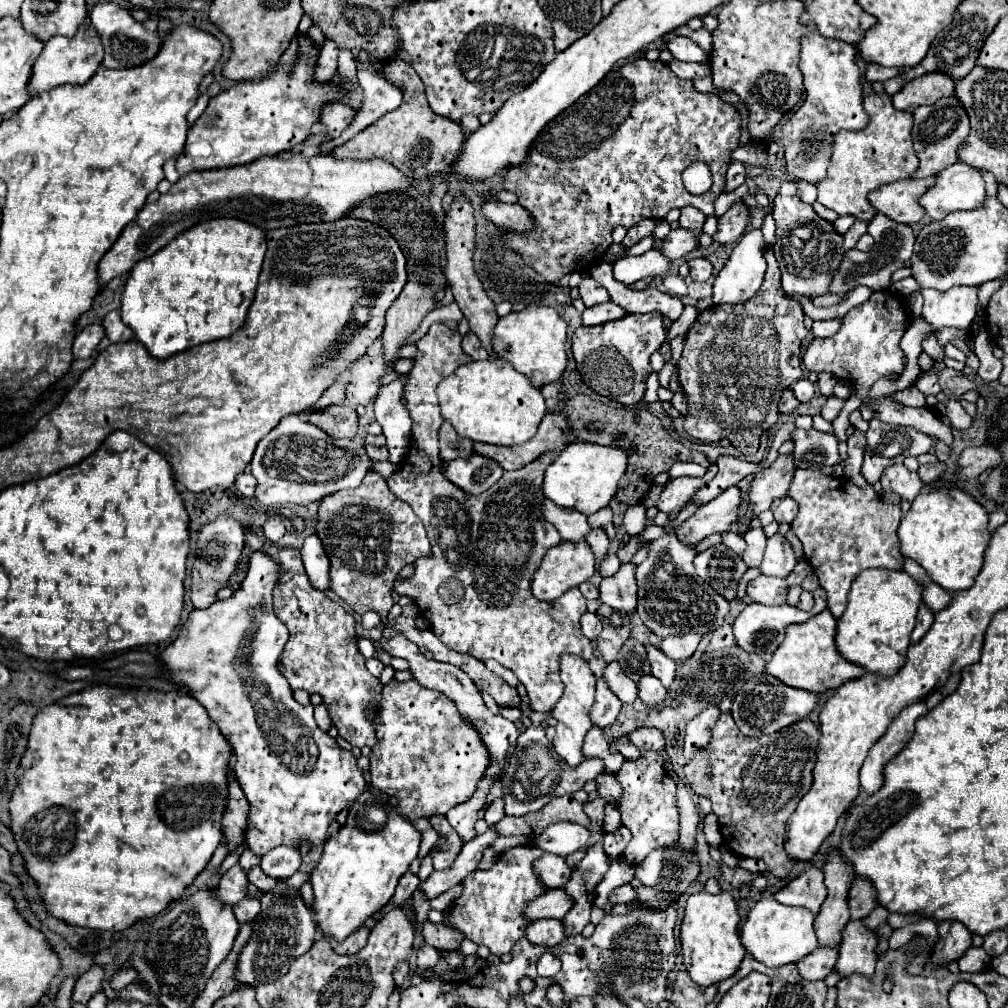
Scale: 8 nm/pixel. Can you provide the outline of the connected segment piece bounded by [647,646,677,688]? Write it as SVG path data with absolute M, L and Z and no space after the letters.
M647 646L647 652L649 652L649 662L651 662L653 676L657 676L663 682L665 688L671 688L671 684L675 680L675 668L677 668L675 662L667 654L659 652L653 646Z

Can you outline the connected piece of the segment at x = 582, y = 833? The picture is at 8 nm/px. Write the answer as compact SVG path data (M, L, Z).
M559 822L559 824L551 824L551 828L545 828L543 834L539 834L533 844L537 848L543 848L545 852L557 854L557 856L569 856L581 848L587 846L591 838L591 830L579 824L567 824L567 822Z

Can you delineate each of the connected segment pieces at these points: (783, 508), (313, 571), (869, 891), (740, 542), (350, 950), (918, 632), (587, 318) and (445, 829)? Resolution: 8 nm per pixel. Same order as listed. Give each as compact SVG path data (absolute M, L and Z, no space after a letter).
M783 496L783 498L775 500L775 504L771 504L771 510L773 510L777 522L793 522L799 506L795 504L795 500L791 500L791 496Z
M313 534L305 538L305 544L301 548L301 558L307 570L307 576L311 580L311 584L317 590L327 590L329 588L329 560L323 548L323 542Z
M855 878L849 890L849 910L851 910L851 918L865 918L873 912L875 908L875 888L871 888L871 884L867 884L867 880L859 880Z
M729 530L723 534L723 544L727 544L731 550L735 550L739 556L743 556L743 550L747 548L747 542L743 540L741 534L737 534L735 530Z
M363 926L363 928L357 928L351 936L347 936L347 940L343 940L343 944L335 944L335 940L329 940L331 948L337 952L337 954L355 954L359 952L361 948L367 946L367 940L369 940L369 930Z
M921 606L919 608L919 614L917 614L917 626L915 626L913 634L911 634L911 642L919 642L925 636L925 632L931 628L933 620L935 620L933 618L933 612L927 610L925 606Z
M613 302L597 304L597 306L591 306L591 308L585 308L583 326L599 326L599 324L605 324L609 320L617 320L623 314L627 314L627 312Z
M429 816L429 820L433 822L435 830L439 832L439 840L433 850L433 868L447 870L459 856L459 852L463 848L463 840L459 840L459 834L449 826L445 816Z

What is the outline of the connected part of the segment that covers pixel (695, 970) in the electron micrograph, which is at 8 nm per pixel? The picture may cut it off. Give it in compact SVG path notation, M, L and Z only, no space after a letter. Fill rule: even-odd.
M701 890L689 896L681 922L681 954L685 970L697 984L719 984L721 980L737 972L745 956L745 948L739 940L739 922L741 916L737 912L737 904L731 890L721 890L719 894L709 894Z

